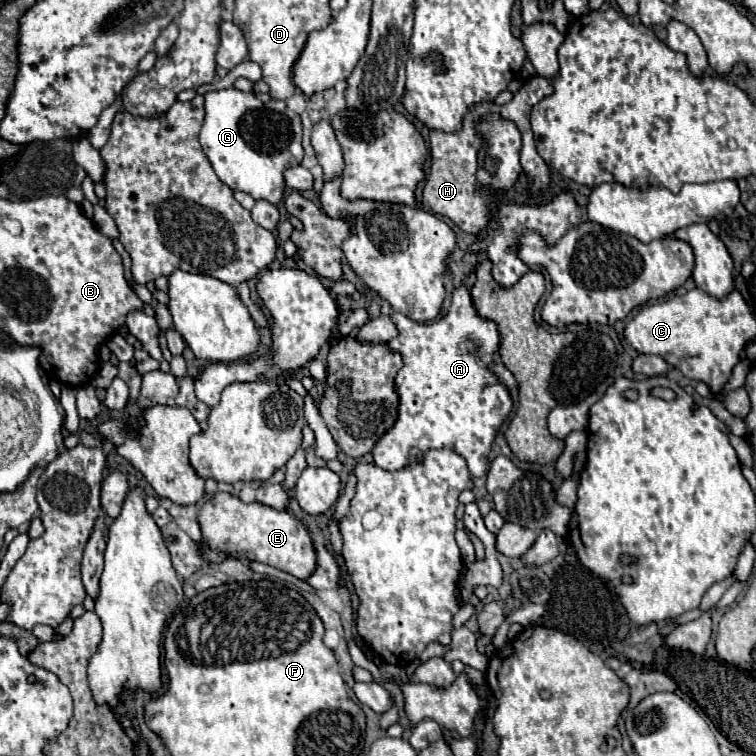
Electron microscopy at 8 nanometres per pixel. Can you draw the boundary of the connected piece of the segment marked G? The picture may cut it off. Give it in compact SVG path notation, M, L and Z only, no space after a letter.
M235 87L211 91L205 95L205 123L199 143L217 177L233 191L243 191L255 201L265 199L279 205L285 195L283 171L301 165L301 117L289 111L285 101L259 101L255 93L243 93Z

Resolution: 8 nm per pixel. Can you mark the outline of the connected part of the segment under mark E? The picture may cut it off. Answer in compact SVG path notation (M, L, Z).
M217 493L199 511L199 525L209 545L203 547L207 561L221 561L225 553L237 553L245 559L267 563L279 571L291 573L299 579L311 577L315 571L315 547L307 525L287 509L271 509L263 503L243 503L231 493Z

